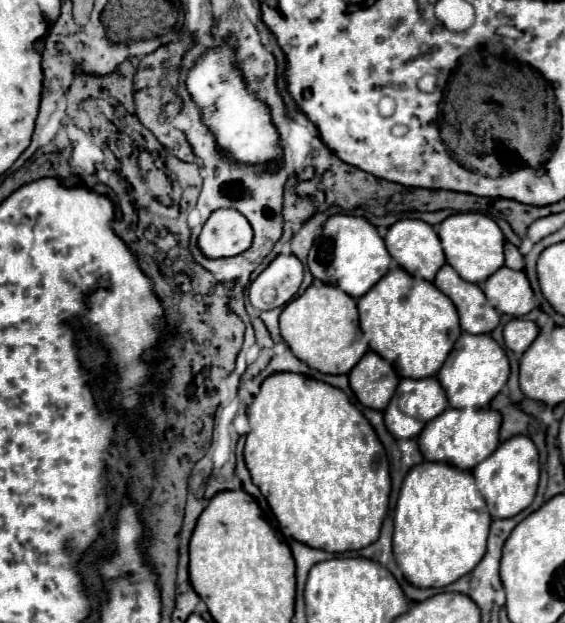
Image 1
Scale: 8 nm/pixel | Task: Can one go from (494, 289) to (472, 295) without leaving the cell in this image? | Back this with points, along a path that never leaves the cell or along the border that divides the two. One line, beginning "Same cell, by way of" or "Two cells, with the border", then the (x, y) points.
Two cells, with the border (481, 285), (483, 293), (487, 298), (487, 301), (489, 301), (489, 303), (501, 314)

